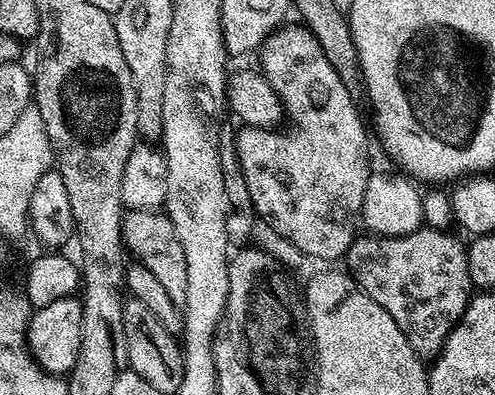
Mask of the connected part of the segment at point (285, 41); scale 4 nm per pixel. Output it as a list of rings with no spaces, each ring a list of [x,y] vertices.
[[[305,25],[287,26],[272,31],[259,48],[257,67],[276,91],[286,118],[291,118],[292,127],[281,131],[270,127],[244,126],[243,132],[234,136],[236,155],[245,185],[249,185],[251,206],[255,208],[256,216],[272,227],[270,230],[274,234],[284,235],[293,241],[304,256],[342,260],[357,234],[355,223],[357,227],[363,210],[365,185],[373,173],[371,159],[367,156],[367,127],[355,108],[356,96],[343,84],[337,69],[329,65],[325,49],[321,49],[315,34]]]

